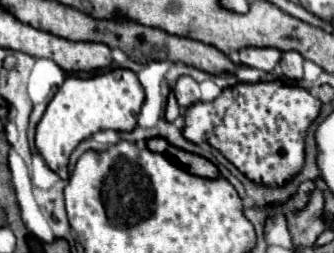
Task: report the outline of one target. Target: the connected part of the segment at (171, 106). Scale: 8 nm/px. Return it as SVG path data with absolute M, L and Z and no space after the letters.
M174 92L168 94L168 102L166 102L166 112L164 112L164 116L166 116L168 122L174 122L174 120L180 116L180 106L178 106L178 102L176 102Z

